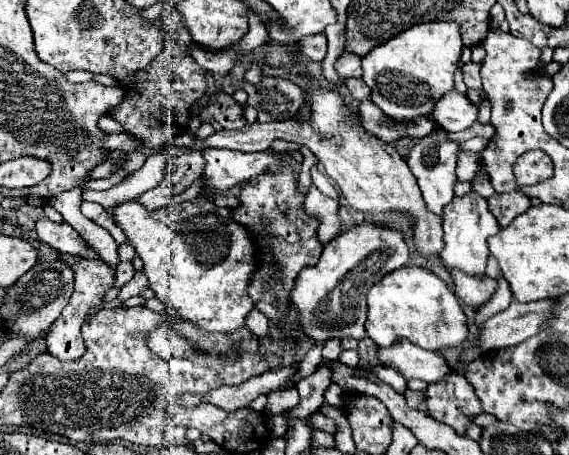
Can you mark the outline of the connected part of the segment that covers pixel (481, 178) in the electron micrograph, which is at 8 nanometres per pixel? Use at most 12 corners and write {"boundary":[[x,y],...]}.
{"boundary":[[483,169],[473,179],[473,191],[489,199],[495,189]]}

